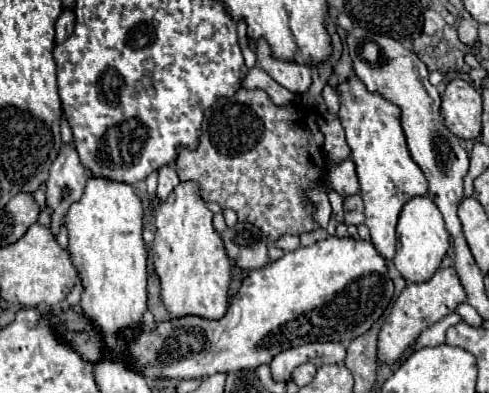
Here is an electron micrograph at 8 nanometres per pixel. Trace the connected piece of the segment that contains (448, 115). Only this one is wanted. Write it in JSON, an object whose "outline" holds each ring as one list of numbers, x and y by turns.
{"outline":[[455,79,447,85,441,99,441,115,445,125,457,137,471,141,471,85,463,79]]}

